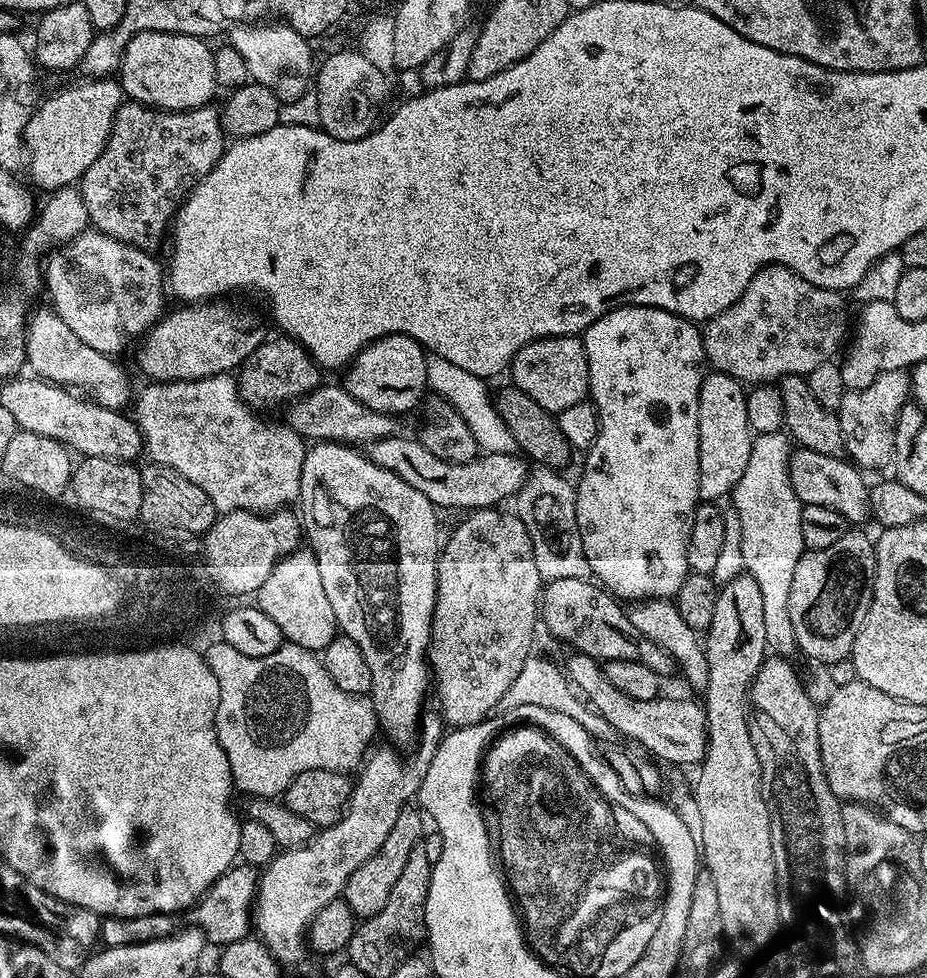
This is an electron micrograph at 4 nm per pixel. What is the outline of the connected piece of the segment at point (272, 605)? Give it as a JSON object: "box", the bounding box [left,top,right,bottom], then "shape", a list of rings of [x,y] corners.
{"box":[254,550,338,654],"shape":[[[297,550],[281,558],[274,570],[270,570],[270,578],[262,582],[254,600],[265,614],[278,622],[278,630],[282,630],[289,644],[320,654],[338,634],[334,606],[330,606],[330,598],[326,598],[326,589],[322,587],[318,558],[310,550]]]}

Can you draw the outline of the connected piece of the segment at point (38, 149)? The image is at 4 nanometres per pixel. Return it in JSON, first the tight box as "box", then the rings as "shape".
{"box":[22,78,125,190],"shape":[[[84,78],[81,81],[81,84],[72,84],[45,100],[43,97],[24,127],[22,148],[26,153],[26,172],[28,168],[33,182],[40,188],[55,190],[80,181],[106,146],[116,109],[125,103],[119,79]]]}

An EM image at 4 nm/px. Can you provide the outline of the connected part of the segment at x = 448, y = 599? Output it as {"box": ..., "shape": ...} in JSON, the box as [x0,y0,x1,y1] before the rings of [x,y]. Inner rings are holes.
{"box":[430,510,542,728],"shape":[[[472,510],[467,513],[468,516],[452,533],[447,533],[446,539],[443,541],[440,549],[440,559],[436,561],[436,609],[432,615],[432,643],[430,645],[430,672],[434,677],[434,692],[440,695],[440,709],[438,709],[439,715],[442,717],[445,725],[452,728],[465,728],[466,726],[474,726],[478,722],[487,720],[489,716],[493,715],[504,704],[504,696],[510,690],[510,685],[514,682],[514,678],[518,678],[519,672],[522,670],[522,666],[528,661],[528,657],[533,655],[534,648],[532,648],[532,639],[536,636],[536,624],[538,628],[538,617],[540,615],[540,597],[542,595],[542,581],[538,574],[538,566],[534,563],[534,546],[530,542],[530,534],[526,530],[526,526],[520,520],[519,516],[515,514],[509,514],[509,516],[492,516],[496,514],[485,514],[480,510]]]}

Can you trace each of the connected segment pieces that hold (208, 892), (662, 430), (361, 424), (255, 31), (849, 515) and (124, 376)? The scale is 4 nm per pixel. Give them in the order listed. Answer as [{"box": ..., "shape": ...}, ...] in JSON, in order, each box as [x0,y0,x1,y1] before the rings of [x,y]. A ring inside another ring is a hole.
[{"box":[183,863,258,946],"shape":[[[237,863],[204,891],[204,895],[183,913],[185,925],[199,928],[209,945],[223,946],[238,942],[254,928],[254,905],[258,887],[258,872],[248,863]]]},{"box":[576,304,706,602],"shape":[[[624,304],[598,318],[582,334],[584,349],[588,355],[588,390],[596,410],[598,431],[592,447],[587,449],[584,460],[585,472],[580,476],[576,489],[576,517],[582,534],[582,550],[590,562],[590,573],[611,595],[624,602],[663,600],[675,597],[690,571],[687,564],[687,546],[697,505],[701,503],[698,490],[698,390],[706,375],[700,364],[705,363],[704,338],[701,329],[685,316],[679,316],[665,308],[651,308],[637,304]]]},{"box":[288,383,398,446],"shape":[[[321,383],[313,392],[306,393],[299,400],[291,401],[288,410],[288,427],[308,442],[339,442],[349,446],[364,446],[387,436],[395,436],[398,432],[397,417],[370,410],[370,406],[358,402],[358,398],[351,396],[339,383]]]},{"box":[231,22,314,102],"shape":[[[244,22],[233,27],[231,32],[231,46],[234,50],[238,50],[238,54],[242,54],[242,59],[246,61],[248,67],[248,75],[255,83],[272,90],[281,102],[297,100],[309,91],[314,80],[314,60],[312,64],[312,48],[308,45],[311,44],[309,37],[298,34],[298,30],[294,30],[283,22]]]},{"box":[788,447,870,526],"shape":[[[797,447],[788,457],[788,473],[801,505],[830,506],[830,510],[838,510],[838,514],[842,514],[842,518],[846,518],[852,526],[863,525],[860,523],[869,519],[870,488],[864,485],[865,473],[847,459]]]},{"box":[24,307,134,412],"shape":[[[43,307],[26,320],[24,358],[27,367],[42,380],[87,394],[103,408],[115,412],[127,409],[127,404],[129,407],[134,400],[134,388],[132,392],[132,380],[127,370],[119,368],[111,355],[86,346],[86,342],[82,342],[82,338],[78,338],[78,334],[74,334],[74,330],[70,330],[51,307]]]}]

